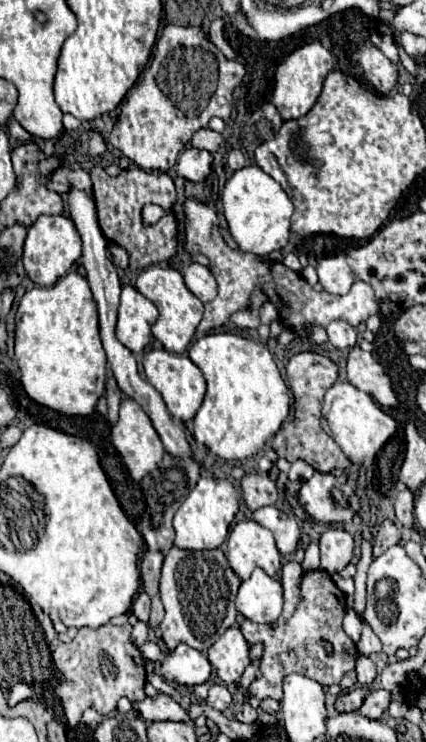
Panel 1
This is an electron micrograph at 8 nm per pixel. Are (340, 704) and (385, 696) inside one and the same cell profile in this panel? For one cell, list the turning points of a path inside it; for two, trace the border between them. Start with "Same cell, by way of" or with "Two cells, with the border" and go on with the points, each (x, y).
Two cells, with the border (358, 711), (361, 708), (361, 705), (363, 705), (363, 701), (367, 698), (367, 695), (370, 693), (370, 690)

